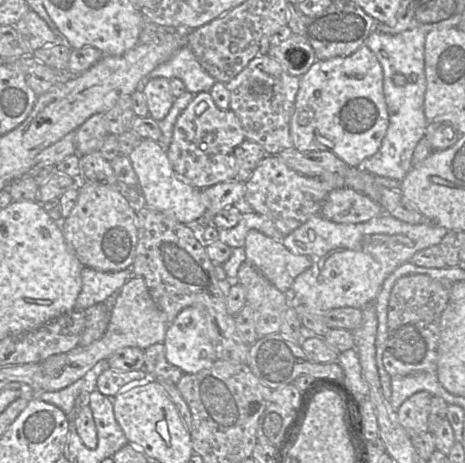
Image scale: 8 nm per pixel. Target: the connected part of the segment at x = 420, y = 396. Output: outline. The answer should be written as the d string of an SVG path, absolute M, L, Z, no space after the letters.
M418 391L396 410L398 420L410 434L429 431L428 416L432 395L427 391Z

